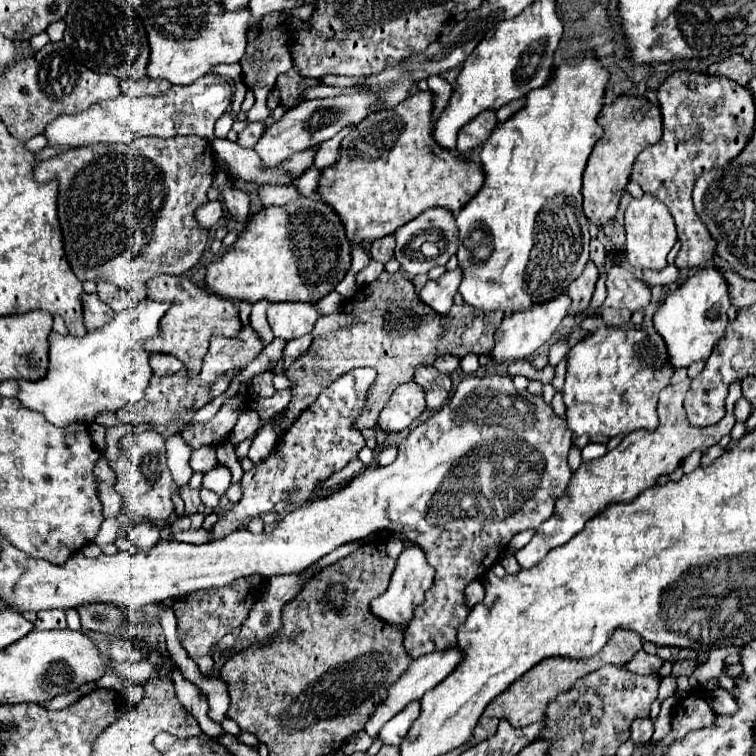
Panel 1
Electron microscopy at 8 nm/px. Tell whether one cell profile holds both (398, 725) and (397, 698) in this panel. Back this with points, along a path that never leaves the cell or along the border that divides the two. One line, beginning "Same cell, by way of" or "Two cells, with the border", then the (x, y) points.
Two cells, with the border (378, 738), (381, 728), (393, 716), (401, 712), (407, 704), (415, 700), (420, 701)

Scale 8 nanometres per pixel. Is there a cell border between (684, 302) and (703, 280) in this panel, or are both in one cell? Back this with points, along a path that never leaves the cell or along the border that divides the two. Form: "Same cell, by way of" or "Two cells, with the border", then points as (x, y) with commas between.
Same cell, by way of (692, 301), (703, 290)

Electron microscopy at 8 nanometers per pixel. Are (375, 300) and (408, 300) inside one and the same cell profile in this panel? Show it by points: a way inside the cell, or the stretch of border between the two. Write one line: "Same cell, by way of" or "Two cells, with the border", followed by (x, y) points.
Same cell, by way of (391, 304)

